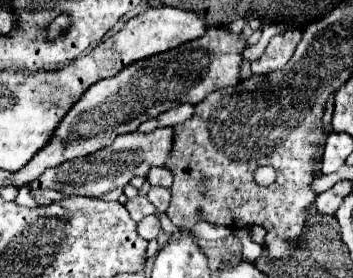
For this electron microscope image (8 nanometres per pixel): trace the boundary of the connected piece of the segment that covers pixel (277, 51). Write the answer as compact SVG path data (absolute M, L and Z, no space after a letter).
M287 30L285 34L271 38L271 42L265 48L265 54L259 60L251 62L253 74L269 74L273 70L283 68L293 56L293 50L299 40L301 40L299 30Z

